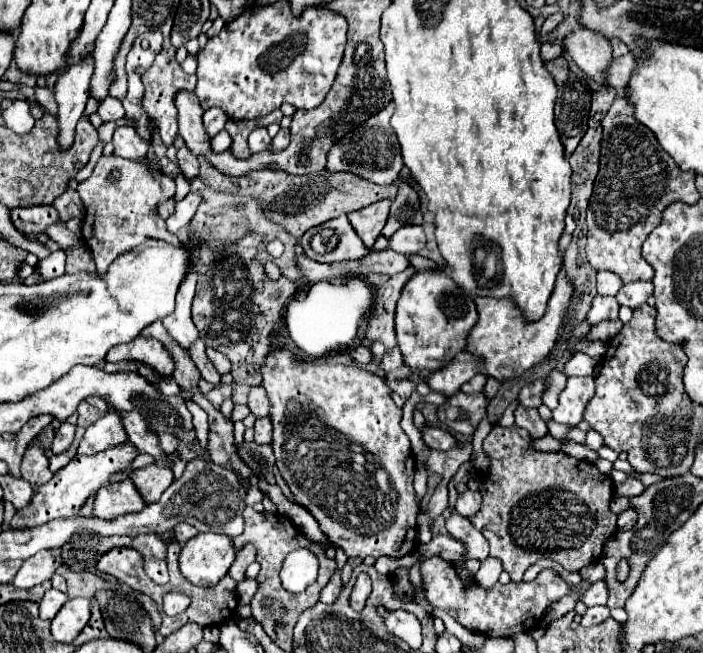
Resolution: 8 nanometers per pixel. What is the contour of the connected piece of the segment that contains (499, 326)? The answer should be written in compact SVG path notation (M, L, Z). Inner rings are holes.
M562 266L558 278L556 278L556 286L554 292L548 300L546 312L540 320L526 320L524 312L518 308L514 298L484 298L484 296L476 296L474 302L478 306L478 324L474 326L472 334L470 334L470 342L468 342L468 352L472 354L480 354L480 358L484 360L486 368L484 374L486 376L494 376L496 380L504 382L504 380L512 380L520 374L524 374L528 368L532 368L534 364L542 362L550 350L554 348L560 328L564 326L566 314L570 312L570 306L574 302L576 290L574 290L574 280L566 274L566 268Z

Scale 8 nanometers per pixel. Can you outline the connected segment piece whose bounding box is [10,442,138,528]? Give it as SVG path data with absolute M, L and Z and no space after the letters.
M124 442L120 446L102 450L102 452L94 454L94 456L84 456L84 454L74 456L70 460L70 464L64 466L62 470L58 470L54 474L54 478L46 486L40 486L36 490L34 502L30 502L30 506L26 506L26 510L20 510L20 512L14 514L14 518L10 522L10 528L40 526L40 524L44 524L48 520L54 520L54 518L66 518L66 516L78 514L80 508L86 504L86 500L90 496L96 496L96 492L102 486L108 486L112 474L128 470L136 456L138 456L138 448L132 442Z

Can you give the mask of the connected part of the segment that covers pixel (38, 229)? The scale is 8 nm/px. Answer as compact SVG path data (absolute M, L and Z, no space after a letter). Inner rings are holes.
M32 206L32 208L24 208L24 210L12 210L10 212L12 222L16 226L18 232L26 234L26 236L42 236L46 234L46 228L60 222L58 212L54 206Z

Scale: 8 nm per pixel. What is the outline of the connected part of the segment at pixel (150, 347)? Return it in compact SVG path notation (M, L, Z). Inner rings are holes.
M142 336L134 338L134 342L114 346L114 350L110 350L106 360L110 360L110 362L120 362L120 360L144 362L144 364L152 366L160 376L170 376L172 368L174 368L174 362L172 362L170 354L166 352L166 348L158 340L142 338Z

